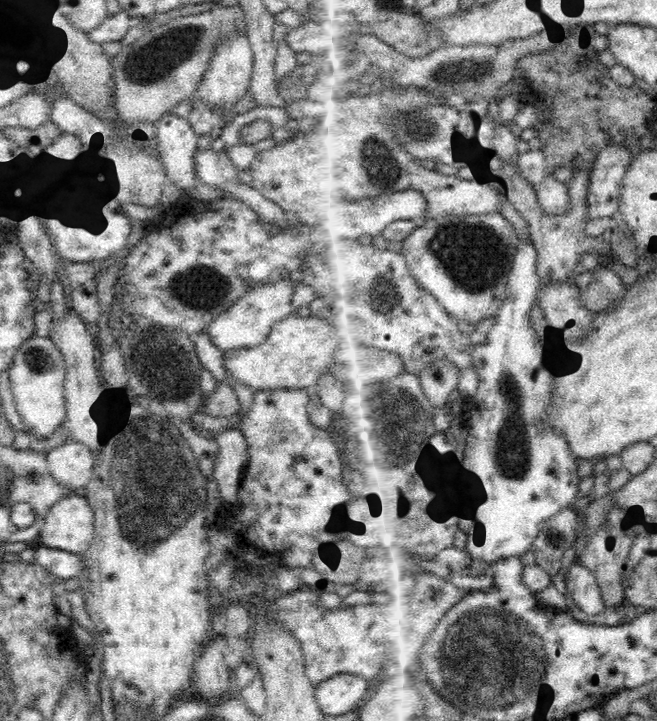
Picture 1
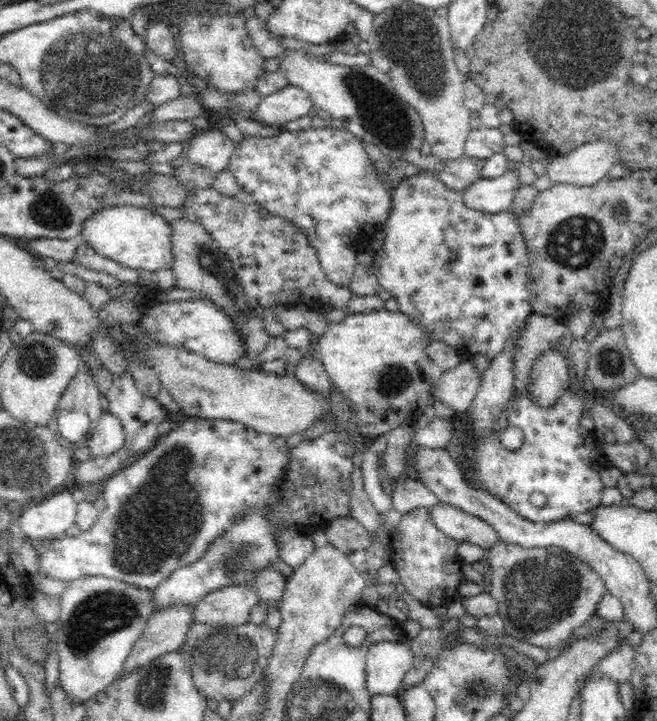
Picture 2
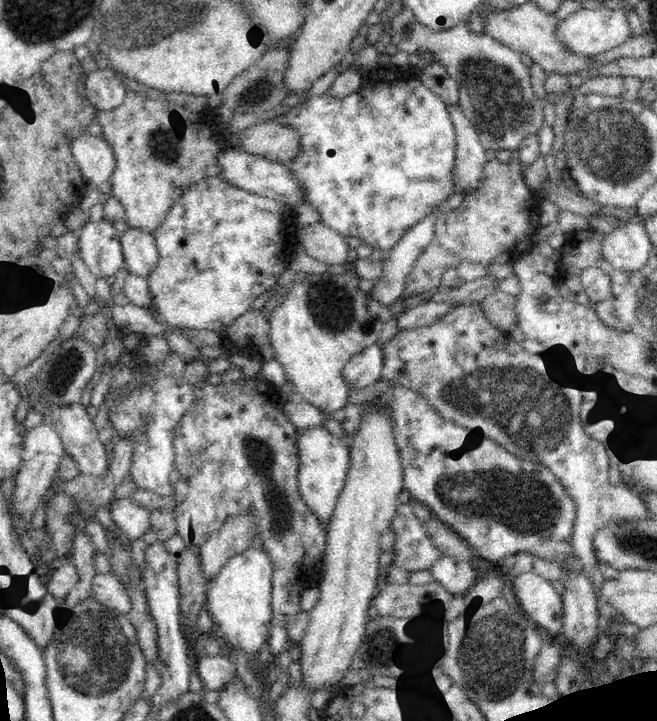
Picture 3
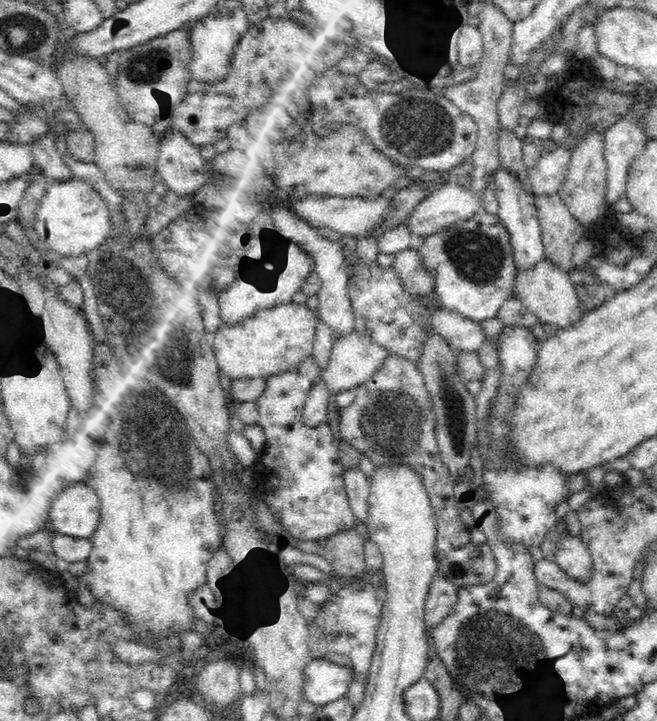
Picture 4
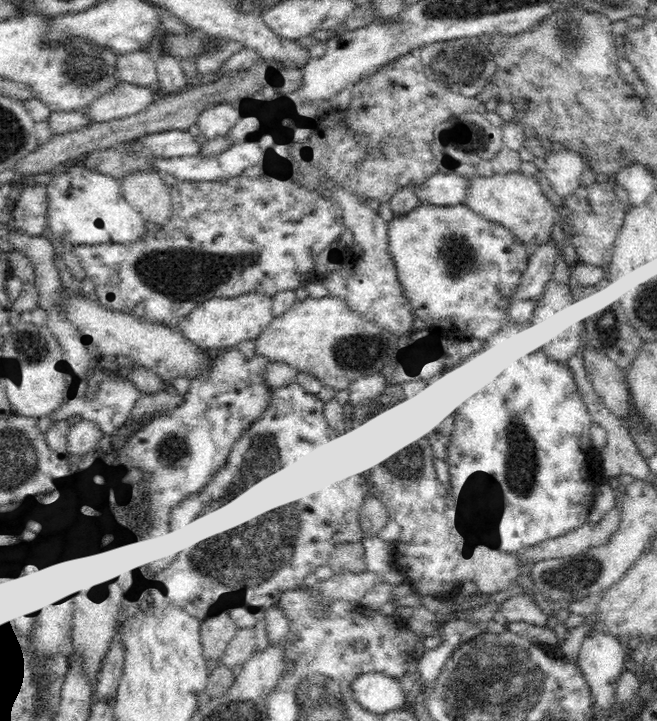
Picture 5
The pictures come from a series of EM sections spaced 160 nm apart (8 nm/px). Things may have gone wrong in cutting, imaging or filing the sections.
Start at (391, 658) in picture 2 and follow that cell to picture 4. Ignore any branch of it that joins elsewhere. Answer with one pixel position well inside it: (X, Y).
(325, 681)

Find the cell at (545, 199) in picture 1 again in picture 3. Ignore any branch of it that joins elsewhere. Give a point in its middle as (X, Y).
(93, 153)

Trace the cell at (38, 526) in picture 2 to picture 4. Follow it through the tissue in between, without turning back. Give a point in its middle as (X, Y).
(75, 513)

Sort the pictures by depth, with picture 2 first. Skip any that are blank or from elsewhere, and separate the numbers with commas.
2, 3, 5, 1, 4

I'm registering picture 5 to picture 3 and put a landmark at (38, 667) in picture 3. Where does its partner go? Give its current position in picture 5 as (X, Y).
(83, 11)

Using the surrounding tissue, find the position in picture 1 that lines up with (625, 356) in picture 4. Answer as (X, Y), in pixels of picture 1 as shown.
(621, 354)

